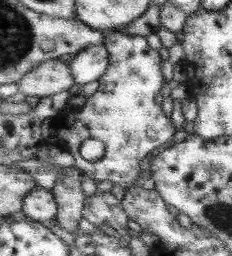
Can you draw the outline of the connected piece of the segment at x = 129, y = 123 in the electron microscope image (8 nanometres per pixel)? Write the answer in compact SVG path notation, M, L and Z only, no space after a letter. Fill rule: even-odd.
M123 31L106 32L106 41L104 46L110 53L110 65L107 72L100 78L99 87L95 93L87 98L85 104L76 109L76 112L71 117L59 118L60 125L65 125L70 128L69 136L63 136L60 139L59 145L64 149L69 150L75 160L77 160L76 168L81 170L81 173L87 174L96 183L101 181L109 181L113 185L123 187L128 190L135 187L135 182L139 182L141 176L141 162L146 162L153 154L159 151L167 142L177 140L180 132L177 127L171 123L171 119L167 118L161 109L161 105L157 104L157 96L161 94L165 82L163 76L163 58L157 50L153 50L147 42L147 38L142 35L125 34ZM87 138L97 138L105 144L105 153L96 161L85 160L79 154L81 144Z

